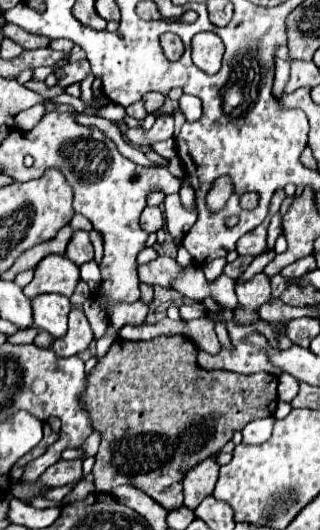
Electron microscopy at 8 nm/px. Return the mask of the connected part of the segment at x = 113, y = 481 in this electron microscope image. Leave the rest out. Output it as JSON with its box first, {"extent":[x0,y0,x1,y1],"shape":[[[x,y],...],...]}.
{"extent":[83,334,277,510],"shape":[[[175,334],[175,336],[157,336],[153,340],[145,340],[145,342],[127,342],[127,340],[115,340],[107,352],[107,356],[103,360],[99,360],[99,364],[91,370],[87,382],[87,394],[83,396],[87,410],[91,410],[91,420],[93,420],[93,428],[99,430],[103,434],[99,452],[97,452],[97,460],[93,466],[93,482],[97,492],[111,492],[113,488],[121,486],[121,484],[129,484],[135,486],[139,490],[143,490],[145,494],[149,494],[153,500],[157,500],[159,504],[163,504],[167,510],[169,508],[179,508],[183,504],[183,490],[181,490],[181,478],[183,474],[195,466],[195,462],[201,462],[203,458],[207,458],[207,454],[219,452],[223,448],[223,444],[227,440],[231,440],[231,434],[235,430],[241,430],[247,422],[257,420],[257,418],[267,418],[273,412],[273,402],[277,400],[277,378],[273,374],[267,372],[259,372],[259,374],[251,374],[251,376],[243,376],[237,372],[229,372],[229,370],[205,370],[199,366],[197,362],[197,354],[199,350],[195,348],[195,342],[185,336],[185,334]]]}

